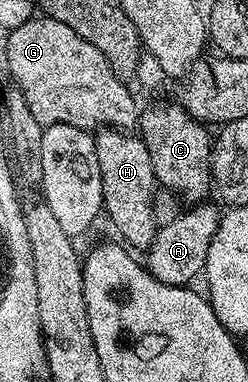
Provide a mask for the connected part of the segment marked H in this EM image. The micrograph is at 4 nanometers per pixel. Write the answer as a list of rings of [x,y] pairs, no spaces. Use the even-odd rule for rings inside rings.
[[[102,127],[94,133],[94,138],[97,166],[101,170],[103,212],[111,219],[112,226],[123,235],[121,240],[124,245],[146,250],[153,242],[157,227],[153,218],[157,181],[149,150],[145,150],[145,142],[138,134],[118,128]]]

